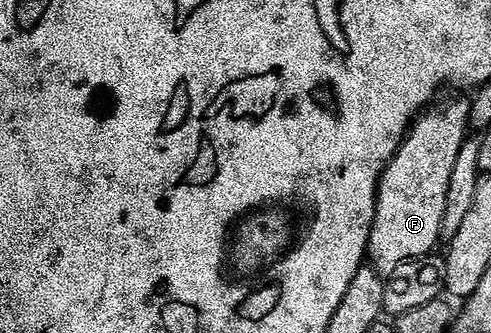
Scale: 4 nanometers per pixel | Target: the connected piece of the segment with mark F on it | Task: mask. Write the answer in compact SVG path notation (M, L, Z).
M452 96L445 102L436 100L421 113L412 123L402 145L384 170L380 178L380 191L376 194L376 215L372 221L372 231L368 237L367 261L373 270L381 276L390 276L405 262L415 262L429 257L436 242L441 241L440 228L446 212L446 192L450 192L450 175L454 172L454 163L458 161L458 152L462 152L462 144L469 137L468 117L472 114L472 106L467 97Z

